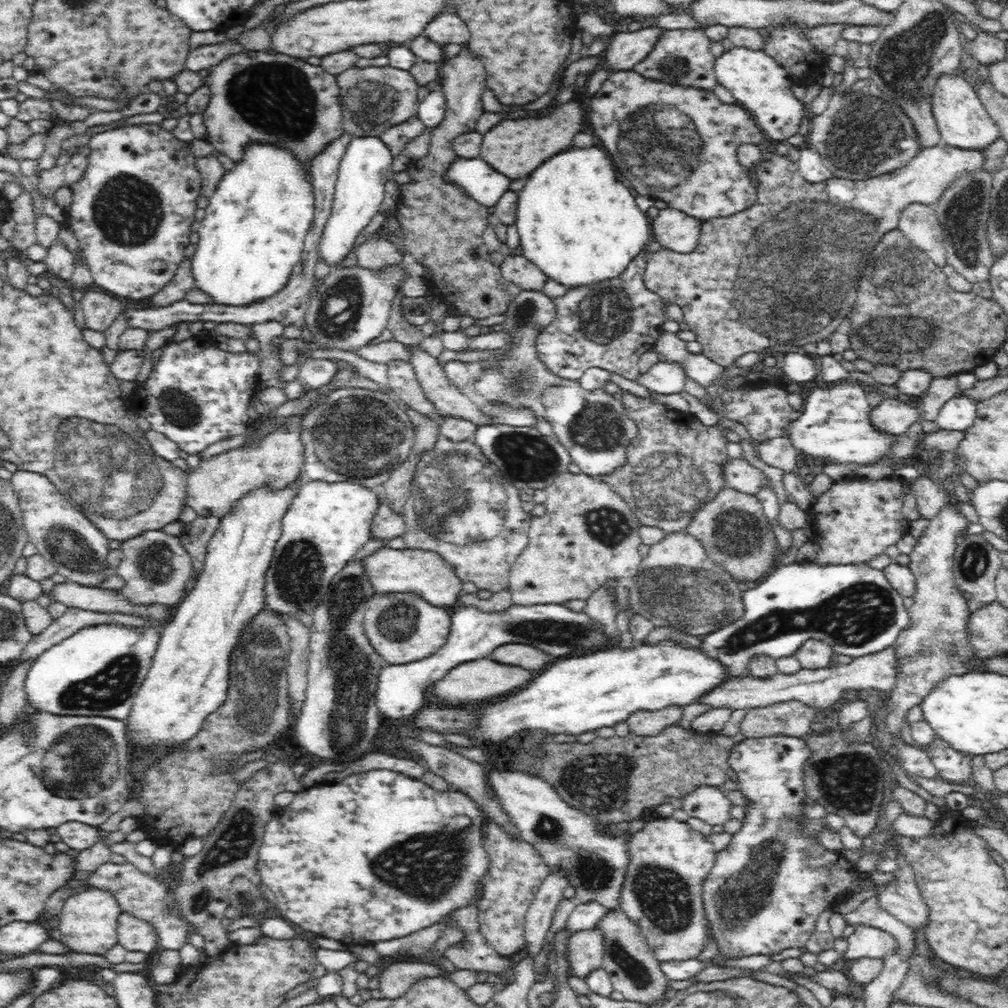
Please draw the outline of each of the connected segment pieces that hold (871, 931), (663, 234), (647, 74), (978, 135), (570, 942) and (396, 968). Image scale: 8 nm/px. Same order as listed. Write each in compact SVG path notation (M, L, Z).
M859 924L854 928L854 932L847 939L847 949L843 954L848 960L858 960L859 958L887 958L896 948L896 939L889 933L867 924Z
M668 206L652 220L651 235L663 249L686 254L696 248L701 225L701 221Z
M663 29L656 39L650 54L633 70L644 78L657 80L672 86L697 88L703 91L713 91L718 84L713 69L715 57L710 51L711 40L703 29Z
M942 73L935 80L931 92L931 111L942 143L963 149L984 148L998 142L1001 136L998 125L982 104L977 89L967 82L964 76L954 73Z
M600 924L582 929L569 936L566 942L567 960L574 976L582 979L602 966L605 956L605 932Z
M424 962L392 963L379 974L379 989L383 998L402 996L416 981L440 976L442 968Z

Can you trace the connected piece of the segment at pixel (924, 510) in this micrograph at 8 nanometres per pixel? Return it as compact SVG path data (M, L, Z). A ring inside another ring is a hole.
M929 475L918 476L910 483L920 518L933 519L948 504L942 485Z

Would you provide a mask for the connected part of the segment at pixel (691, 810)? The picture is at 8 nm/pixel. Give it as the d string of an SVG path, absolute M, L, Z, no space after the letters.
M698 786L682 799L682 809L690 816L713 826L732 820L733 803L721 786Z

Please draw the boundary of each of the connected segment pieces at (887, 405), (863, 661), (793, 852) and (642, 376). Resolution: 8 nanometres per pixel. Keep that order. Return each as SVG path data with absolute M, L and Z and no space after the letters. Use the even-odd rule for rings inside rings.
M884 398L883 402L871 408L868 420L875 431L884 436L900 436L918 420L915 404L900 402L895 398Z
M894 643L878 652L853 658L849 664L833 662L824 668L802 669L791 675L778 672L764 678L742 676L740 679L733 679L727 684L722 684L716 691L710 692L710 695L706 696L701 703L713 708L728 707L732 710L750 710L796 699L804 701L808 705L816 705L820 710L825 710L831 705L836 705L844 690L871 688L879 691L891 691L896 688L902 665L905 664L898 657L898 647Z
M772 736L763 738L748 738L744 739L737 746L734 745L733 752L730 754L731 768L736 772L738 781L733 786L736 787L747 800L751 802L748 807L744 807L746 811L746 818L742 820L742 828L738 832L732 834L732 840L728 844L728 847L722 851L717 852L716 864L713 868L713 872L709 875L709 879L705 881L705 907L706 915L710 919L710 936L712 940L716 940L718 944L719 953L726 953L726 955L732 955L735 957L752 956L752 954L765 954L772 955L786 950L786 948L800 948L805 946L805 942L811 937L811 934L815 929L815 920L818 915L830 908L832 905L838 905L845 901L853 894L858 894L861 891L869 888L872 890L878 890L882 885L882 880L878 882L878 886L875 886L868 878L861 878L861 873L856 870L856 867L850 863L843 855L838 852L830 851L824 848L818 840L810 840L805 838L801 834L801 822L799 818L803 815L803 808L805 806L805 787L804 781L802 781L802 772L805 771L806 760L810 759L810 748L802 738L794 738L788 736Z
M658 361L647 371L642 371L634 378L642 388L658 394L674 394L684 391L686 373L676 362Z

